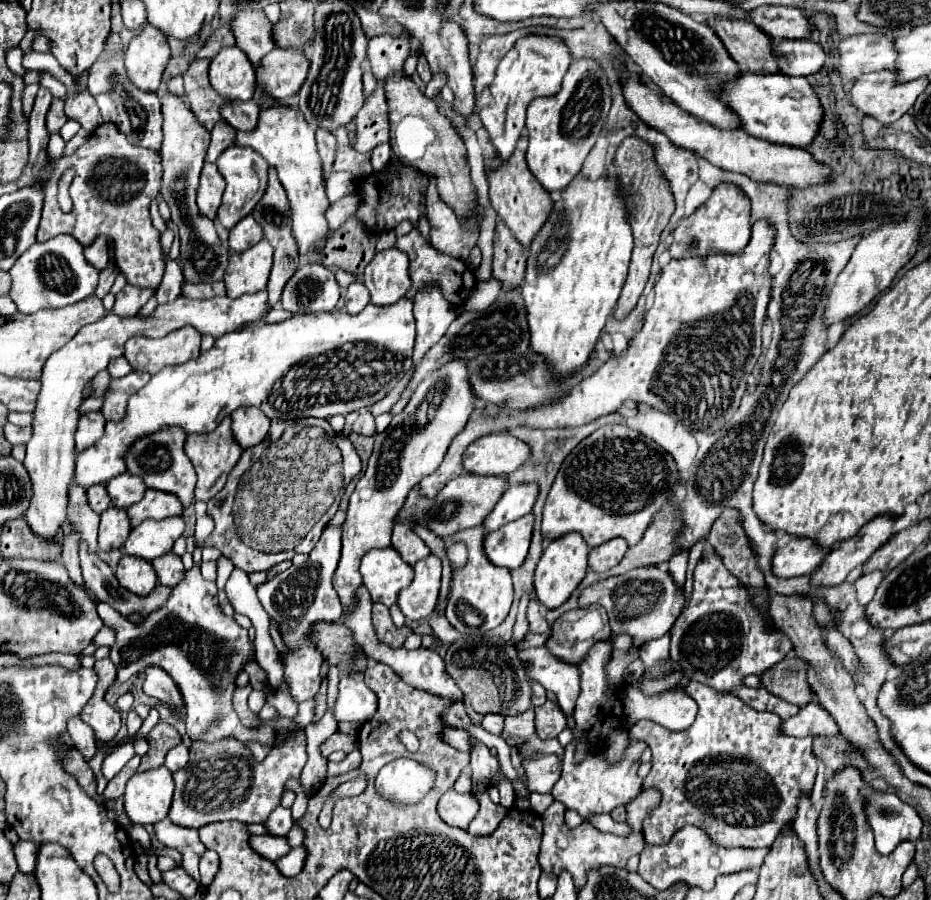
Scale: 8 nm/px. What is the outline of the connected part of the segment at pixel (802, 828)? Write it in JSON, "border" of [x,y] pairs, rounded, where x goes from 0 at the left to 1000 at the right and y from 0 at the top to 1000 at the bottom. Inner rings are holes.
{"border":[[[861,884],[857,889],[857,904],[853,911],[853,922],[857,927],[857,931],[866,938],[866,949],[868,949],[868,958],[870,964],[874,967],[876,976],[883,978],[883,969],[879,964],[879,944],[876,944],[876,911],[879,911],[879,900],[874,898],[870,884]]]}

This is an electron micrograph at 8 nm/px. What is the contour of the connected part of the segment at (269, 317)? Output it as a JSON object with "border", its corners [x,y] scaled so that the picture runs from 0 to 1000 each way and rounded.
{"border":[[[296,340],[296,342],[292,342],[279,358],[286,358],[286,360],[292,360],[292,358],[301,358],[301,356],[307,356],[307,353],[311,353],[314,349],[311,347],[307,347],[307,344],[303,344],[301,340]]]}

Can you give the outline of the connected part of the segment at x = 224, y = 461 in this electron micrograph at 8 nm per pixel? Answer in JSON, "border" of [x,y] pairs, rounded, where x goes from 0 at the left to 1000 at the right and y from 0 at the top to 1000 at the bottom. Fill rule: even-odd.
{"border":[[[243,462],[236,469],[236,473],[226,482],[202,482],[200,493],[198,493],[198,502],[204,509],[204,513],[208,516],[211,527],[213,527],[213,536],[211,536],[211,544],[208,544],[211,556],[223,558],[226,553],[230,553],[230,549],[234,549],[238,544],[247,522],[251,520],[251,516],[256,513],[256,509],[260,504],[260,498],[251,489],[249,478],[247,478],[247,464]]]}

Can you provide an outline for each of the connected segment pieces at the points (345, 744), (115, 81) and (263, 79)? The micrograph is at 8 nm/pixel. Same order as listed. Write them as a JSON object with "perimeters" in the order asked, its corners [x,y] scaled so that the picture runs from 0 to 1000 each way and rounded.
{"perimeters":[[[[363,811],[345,828],[344,832],[345,838],[350,842],[360,834],[368,834],[375,838],[385,833],[385,822],[382,818],[369,816]]],[[[107,60],[103,71],[97,76],[95,84],[95,102],[99,107],[107,102],[116,102],[127,120],[127,144],[137,153],[144,162],[155,162],[159,167],[165,167],[172,171],[174,162],[174,124],[172,124],[172,109],[168,104],[155,104],[153,100],[146,100],[142,91],[137,91],[135,78],[133,78],[133,62],[129,64],[116,64],[114,60]]],[[[294,53],[275,76],[275,98],[290,109],[307,111],[316,107],[331,84],[331,62],[318,56]]]]}

